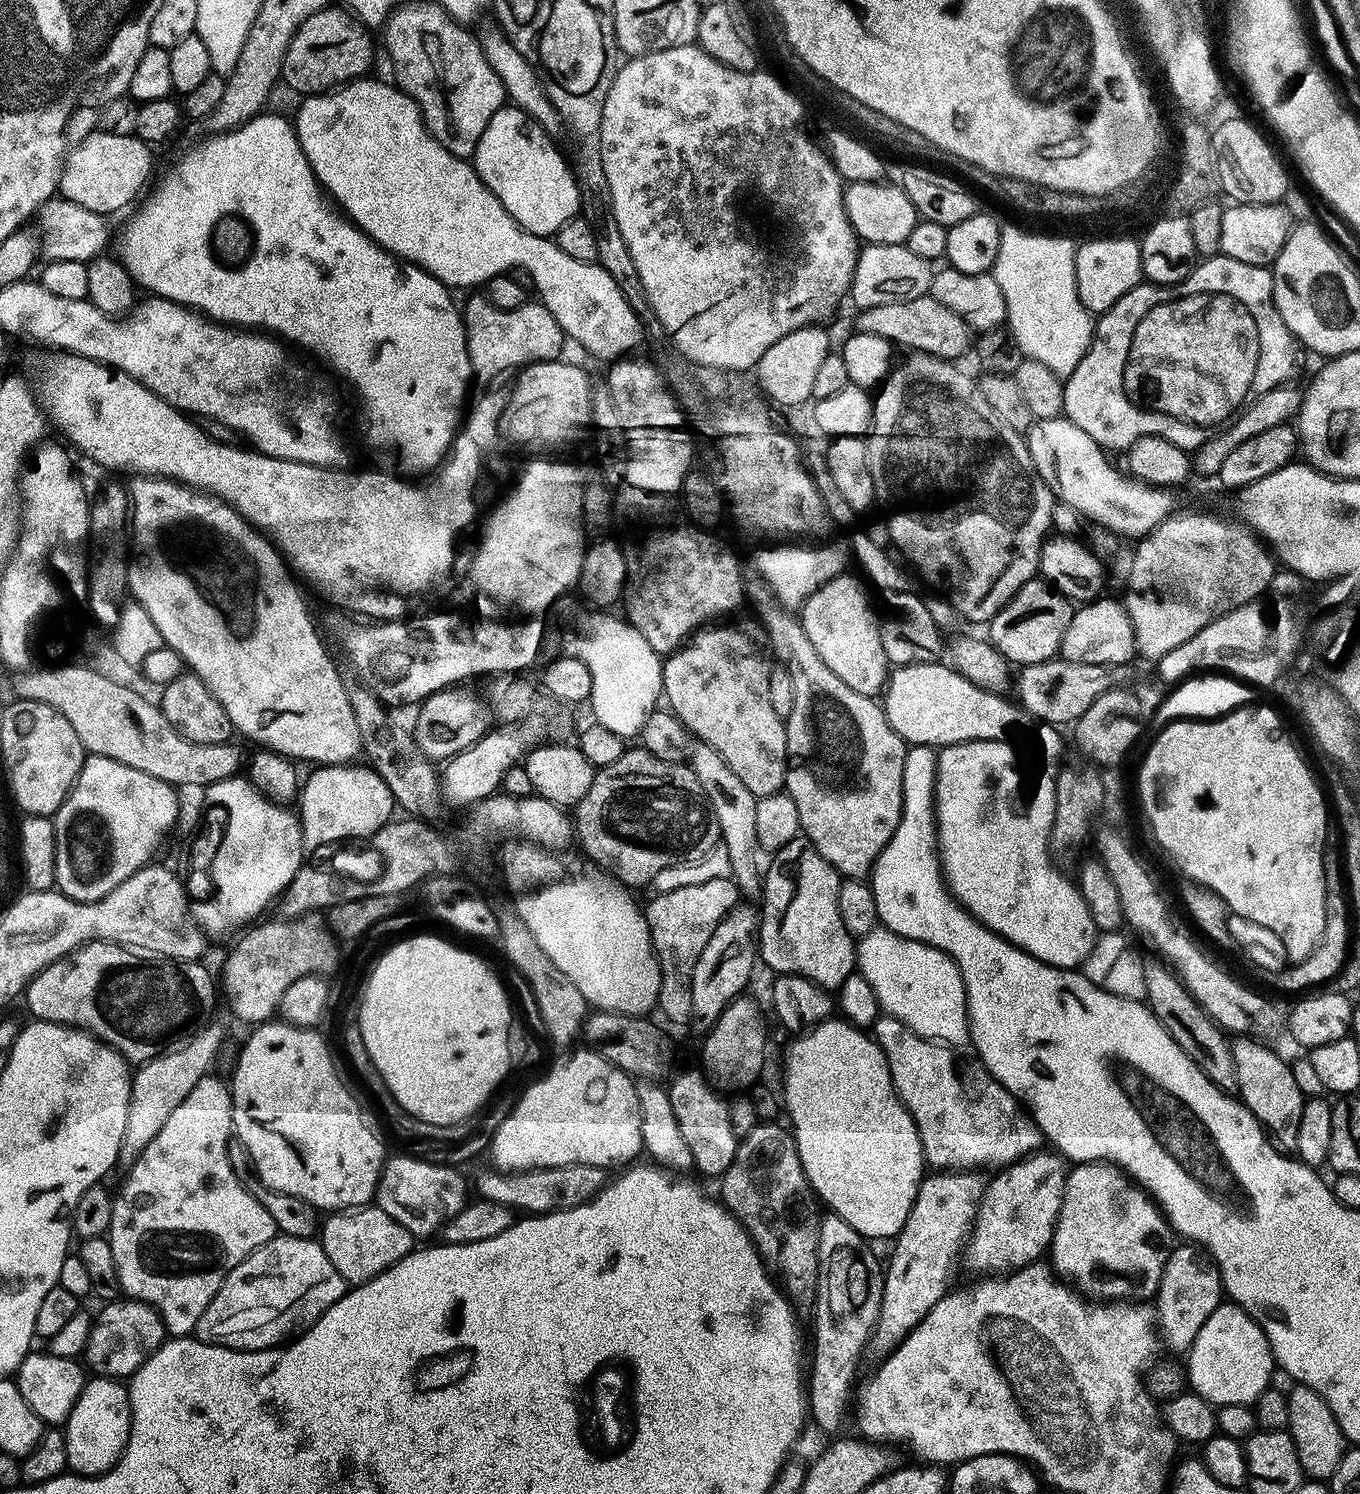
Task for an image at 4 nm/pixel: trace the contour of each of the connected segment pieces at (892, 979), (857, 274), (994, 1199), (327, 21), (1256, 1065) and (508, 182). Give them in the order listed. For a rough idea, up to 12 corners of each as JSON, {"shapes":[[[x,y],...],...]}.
{"shapes":[[[883,926],[856,968],[887,1015],[969,1043],[968,991],[942,950]],[[864,244],[850,300],[863,310],[932,291],[933,261]],[[1030,1152],[989,1179],[962,1249],[976,1274],[1049,1251],[1069,1169]],[[343,7],[306,18],[283,83],[319,96],[369,75],[372,36]],[[1259,1040],[1230,1045],[1240,1103],[1295,1149],[1306,1098]],[[521,108],[490,118],[480,181],[530,234],[580,211],[569,161]]]}

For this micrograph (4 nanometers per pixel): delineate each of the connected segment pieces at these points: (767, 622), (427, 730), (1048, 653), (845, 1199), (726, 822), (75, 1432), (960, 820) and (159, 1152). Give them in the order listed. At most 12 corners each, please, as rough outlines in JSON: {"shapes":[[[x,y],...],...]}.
{"shapes":[[[759,575],[790,670],[784,788],[841,877],[898,830],[909,745],[822,662]],[[464,686],[419,705],[414,739],[432,762],[451,760],[492,720]],[[1034,578],[987,625],[1012,666],[1053,659],[1074,608]],[[811,1025],[782,1108],[819,1203],[899,1236],[920,1135],[867,1031]],[[691,745],[690,767],[730,854],[731,879],[759,897],[769,857],[757,796],[722,754]],[[89,1379],[62,1428],[69,1469],[101,1476],[131,1429],[127,1387]],[[1008,742],[939,749],[948,891],[1044,964],[1098,929],[1052,865],[1056,782]],[[215,1074],[127,1169],[106,1233],[125,1297],[188,1338],[278,1235],[228,1157]]]}

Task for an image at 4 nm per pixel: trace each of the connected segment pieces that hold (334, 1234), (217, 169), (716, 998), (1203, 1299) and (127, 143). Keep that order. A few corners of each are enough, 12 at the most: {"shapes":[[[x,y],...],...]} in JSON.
{"shapes":[[[375,1206],[336,1210],[318,1228],[345,1285],[373,1280],[414,1250]],[[289,117],[120,232],[141,289],[317,352],[405,473],[461,427],[449,289],[333,207]],[[731,908],[694,962],[690,1012],[711,1026],[758,965],[757,909]],[[1184,1242],[1154,1293],[1158,1335],[1186,1354],[1222,1303],[1219,1267]],[[87,133],[64,157],[63,199],[107,217],[143,190],[153,149]]]}

